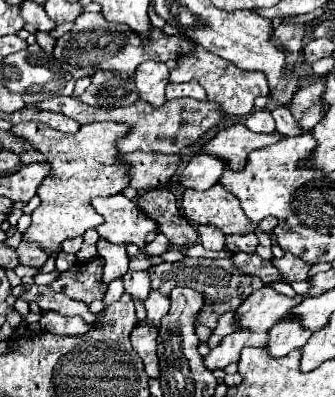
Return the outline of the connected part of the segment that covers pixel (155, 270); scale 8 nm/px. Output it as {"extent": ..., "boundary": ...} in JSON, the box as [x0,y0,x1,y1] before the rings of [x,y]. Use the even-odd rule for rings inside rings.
{"extent":[148,258,264,328],"boundary":[[[184,258],[182,262],[174,262],[174,264],[160,264],[160,266],[152,266],[148,268],[150,278],[152,278],[152,288],[160,290],[162,294],[168,296],[168,292],[174,286],[188,286],[194,288],[198,292],[204,294],[204,308],[198,316],[198,324],[208,326],[208,328],[216,328],[218,316],[238,308],[238,304],[242,304],[242,300],[246,300],[246,296],[250,296],[256,290],[260,290],[264,286],[264,282],[258,276],[250,276],[244,274],[242,270],[238,270],[234,266],[232,260],[210,260],[210,258]]]}

